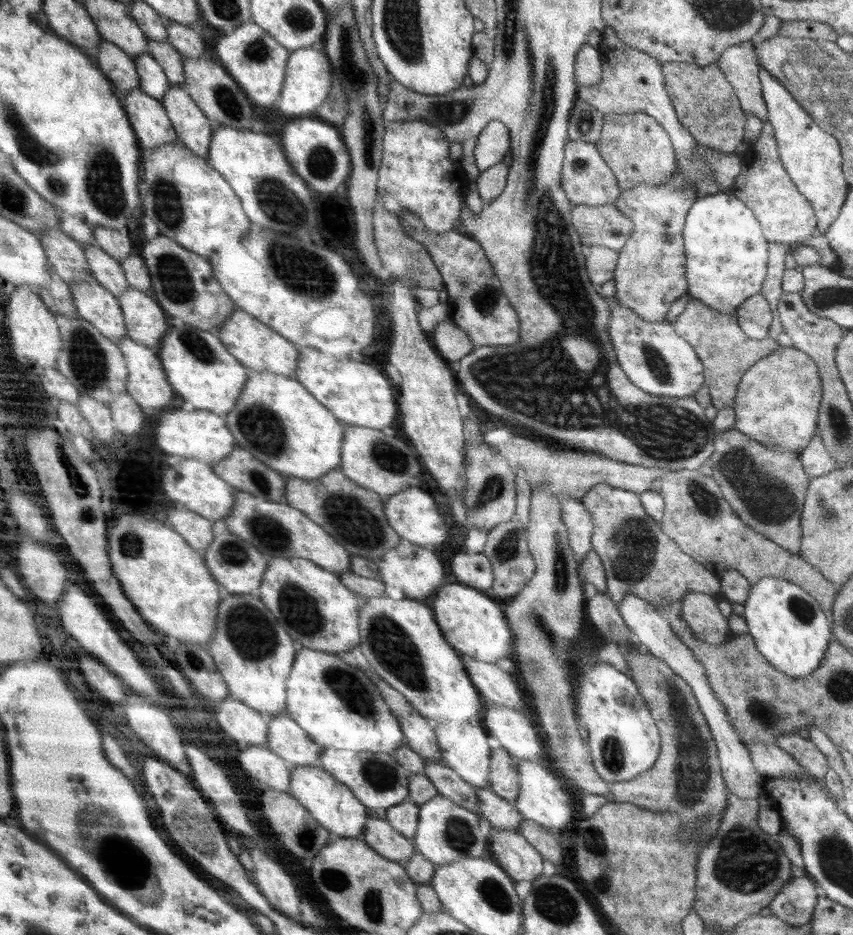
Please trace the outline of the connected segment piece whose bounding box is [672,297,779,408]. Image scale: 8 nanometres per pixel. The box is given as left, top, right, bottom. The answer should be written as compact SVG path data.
M690 297L684 312L672 324L676 334L689 342L703 364L706 386L710 390L712 405L717 408L731 408L734 404L737 388L742 375L761 358L768 356L778 348L774 339L748 338L738 326L736 315L720 314L710 310L701 300Z

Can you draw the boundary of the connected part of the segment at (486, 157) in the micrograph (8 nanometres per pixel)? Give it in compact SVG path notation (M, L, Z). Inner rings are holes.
M491 120L479 134L475 146L475 163L478 177L486 170L500 166L511 151L510 133L508 127L499 120Z

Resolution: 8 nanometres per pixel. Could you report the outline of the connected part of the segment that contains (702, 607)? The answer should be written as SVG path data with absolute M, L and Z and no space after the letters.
M687 592L682 604L682 618L702 642L720 646L733 634L714 597L701 592Z

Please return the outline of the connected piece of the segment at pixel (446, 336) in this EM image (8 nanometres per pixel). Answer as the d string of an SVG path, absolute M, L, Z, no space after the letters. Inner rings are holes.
M450 317L434 327L431 341L437 352L449 363L459 361L474 349L470 337Z

